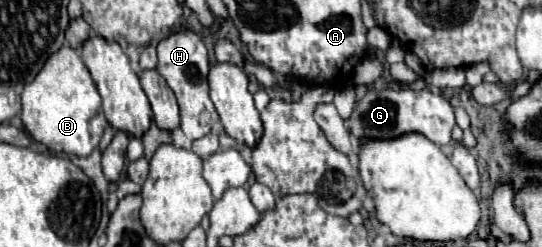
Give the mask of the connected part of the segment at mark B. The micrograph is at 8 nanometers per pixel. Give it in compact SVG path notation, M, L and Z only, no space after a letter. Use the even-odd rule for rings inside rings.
M62 46L46 60L40 74L22 92L20 118L26 132L50 152L90 156L90 152L100 144L108 122L102 116L102 98L98 88L78 50Z

